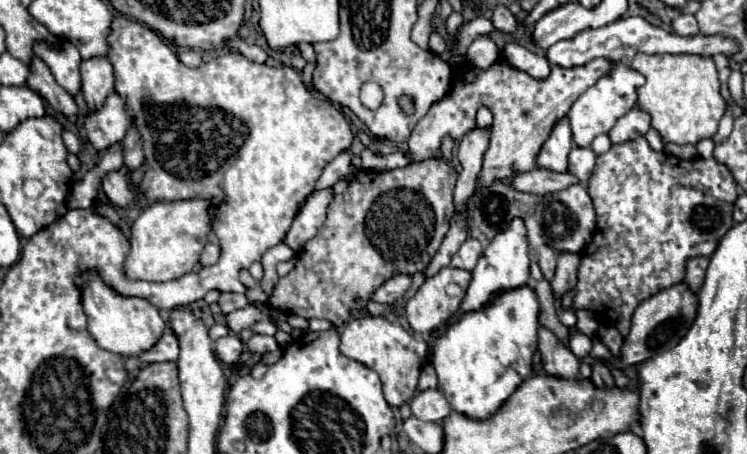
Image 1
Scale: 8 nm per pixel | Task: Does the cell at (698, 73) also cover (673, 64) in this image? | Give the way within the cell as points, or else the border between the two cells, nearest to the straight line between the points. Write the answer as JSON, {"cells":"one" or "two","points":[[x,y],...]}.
{"cells":"one","points":[[686,67]]}

